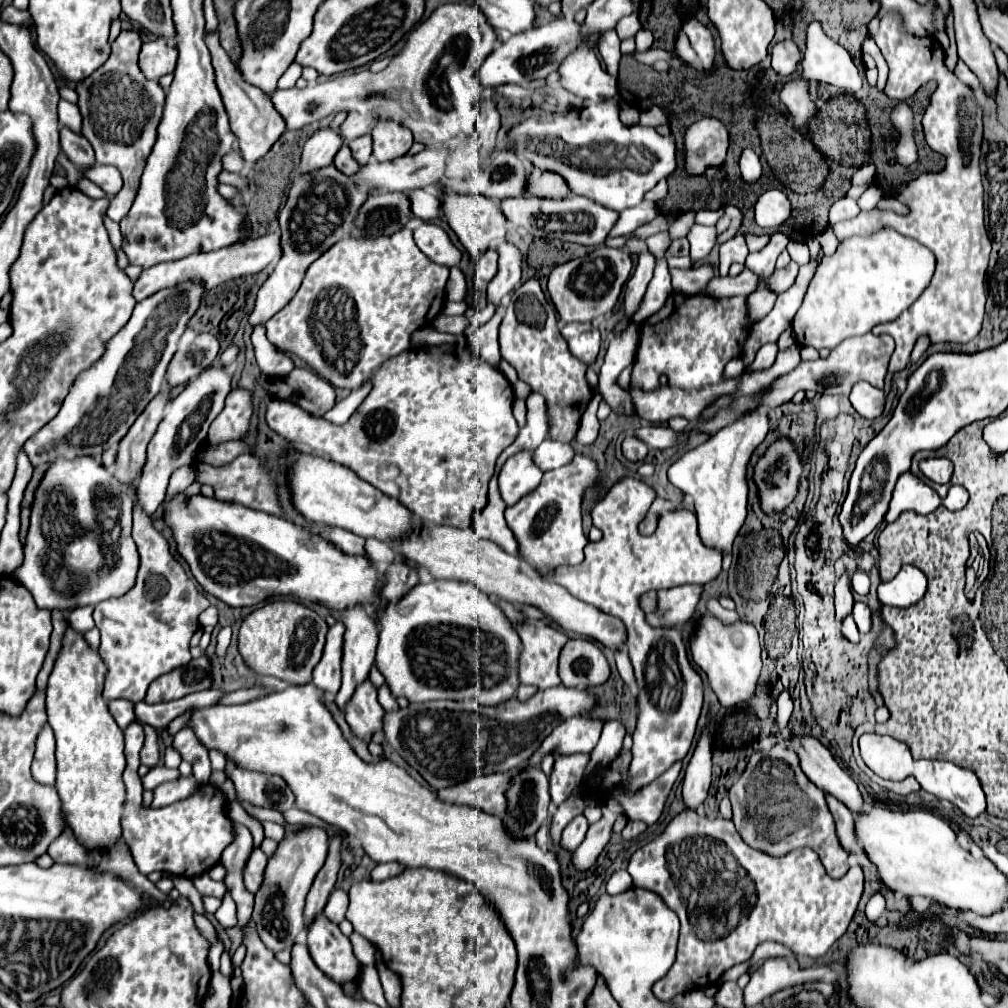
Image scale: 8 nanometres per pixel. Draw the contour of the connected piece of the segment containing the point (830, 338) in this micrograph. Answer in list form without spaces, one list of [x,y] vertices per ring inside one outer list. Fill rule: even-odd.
[[[883,229],[871,237],[849,237],[845,243],[841,243],[831,257],[823,257],[821,265],[817,267],[817,273],[805,293],[803,305],[799,307],[795,319],[793,319],[793,331],[797,343],[811,345],[817,351],[827,347],[835,349],[843,339],[865,335],[879,323],[889,323],[897,319],[903,311],[907,311],[919,295],[925,291],[925,287],[931,283],[935,271],[935,255],[915,239],[903,237],[901,233],[893,229]]]

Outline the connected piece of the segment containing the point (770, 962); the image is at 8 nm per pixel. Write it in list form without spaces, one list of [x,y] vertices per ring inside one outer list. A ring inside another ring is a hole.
[[[767,959],[763,965],[753,969],[749,985],[743,989],[745,1007],[753,1007],[777,991],[807,983],[801,969],[793,969],[785,959]]]

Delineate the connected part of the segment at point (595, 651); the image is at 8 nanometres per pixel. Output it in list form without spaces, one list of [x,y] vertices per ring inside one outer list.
[[[569,639],[559,657],[559,677],[565,687],[587,689],[609,679],[609,665],[595,643]]]

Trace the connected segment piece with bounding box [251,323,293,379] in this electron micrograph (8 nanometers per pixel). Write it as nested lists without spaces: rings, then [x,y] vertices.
[[[257,325],[253,329],[251,335],[253,347],[255,347],[255,357],[259,363],[259,369],[263,375],[271,377],[271,379],[281,379],[285,375],[289,375],[293,371],[293,361],[286,353],[277,351],[277,347],[273,347],[267,337],[265,337],[265,325]]]

